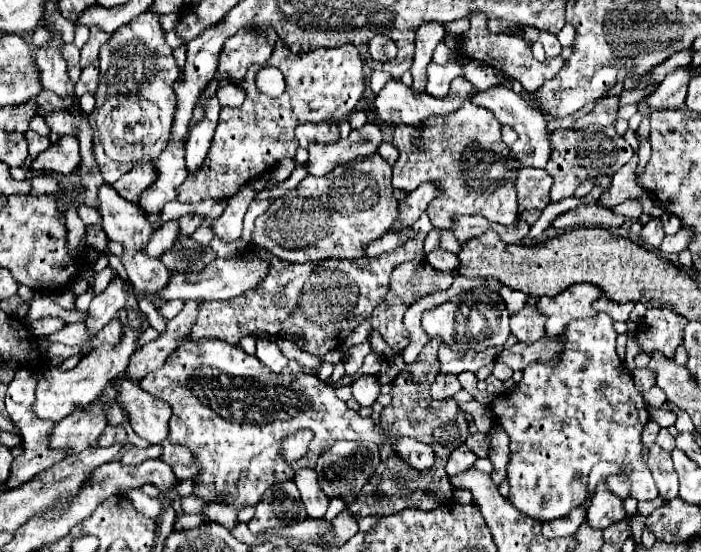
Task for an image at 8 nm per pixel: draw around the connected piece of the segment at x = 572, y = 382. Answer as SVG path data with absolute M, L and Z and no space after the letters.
M601 312L601 314L593 316L593 318L585 318L585 320L575 320L575 322L571 322L571 326L567 326L565 334L567 334L567 350L563 352L563 358L559 360L559 366L549 368L545 362L533 362L531 366L527 366L525 376L523 376L523 380L517 384L517 388L515 388L513 392L509 392L509 394L497 396L497 400L495 400L495 410L499 410L499 412L495 412L495 416L493 416L493 418L495 418L495 424L497 424L499 428L503 428L503 430L509 434L509 438L511 438L511 460L509 460L511 464L507 464L507 478L509 478L511 490L509 490L507 500L509 500L509 502L515 506L515 510L519 510L523 516L529 516L529 518L533 518L533 520L537 520L537 522L541 522L541 524L551 522L551 520L555 520L555 518L561 518L561 516L565 516L571 508L577 508L577 506L583 506L583 504L585 504L585 500L589 498L589 488L587 488L587 486L589 486L589 482L587 482L587 480L589 480L589 472L591 472L591 468L593 468L597 462L601 462L601 460L625 464L625 466L629 468L627 474L633 476L633 496L635 496L637 500L653 500L653 498L659 496L657 486L655 486L655 480L653 480L653 476L651 476L651 470L649 470L647 464L641 460L641 432L643 432L645 424L649 422L649 410L647 410L647 406L645 406L645 400L643 400L641 392L635 388L631 374L627 372L625 364L619 360L619 356L617 356L617 352L615 352L617 332L615 332L615 328L613 328L613 320L611 320L607 314Z

